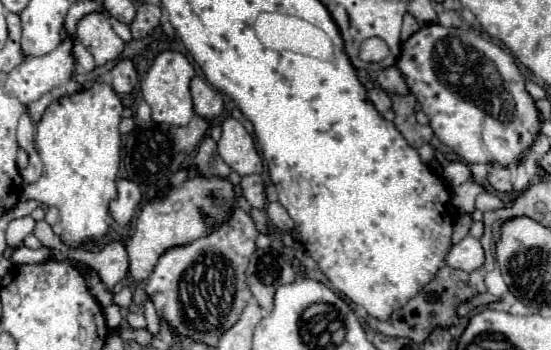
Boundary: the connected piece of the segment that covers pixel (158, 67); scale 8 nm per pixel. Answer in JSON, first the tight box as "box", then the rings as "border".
{"box":[142,50,194,126],"border":[[[166,50],[154,58],[154,64],[150,66],[146,78],[142,80],[142,96],[152,108],[154,122],[182,126],[192,120],[194,104],[192,104],[192,96],[190,96],[190,88],[188,88],[192,76],[194,76],[194,68],[188,62],[188,58],[180,52]]]}

